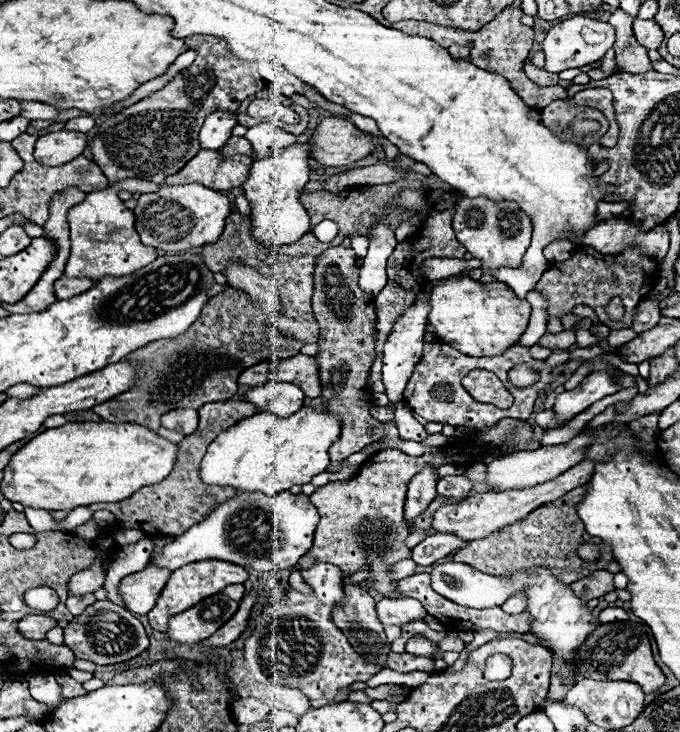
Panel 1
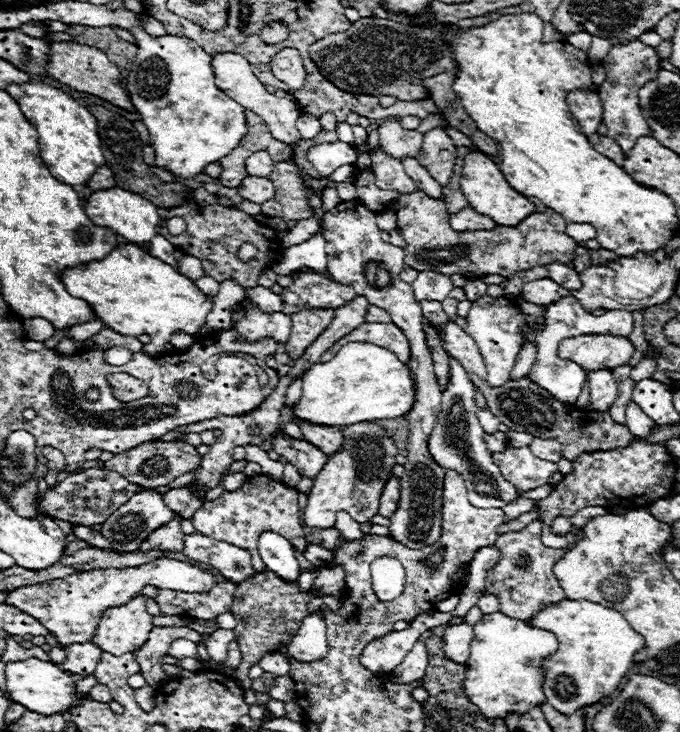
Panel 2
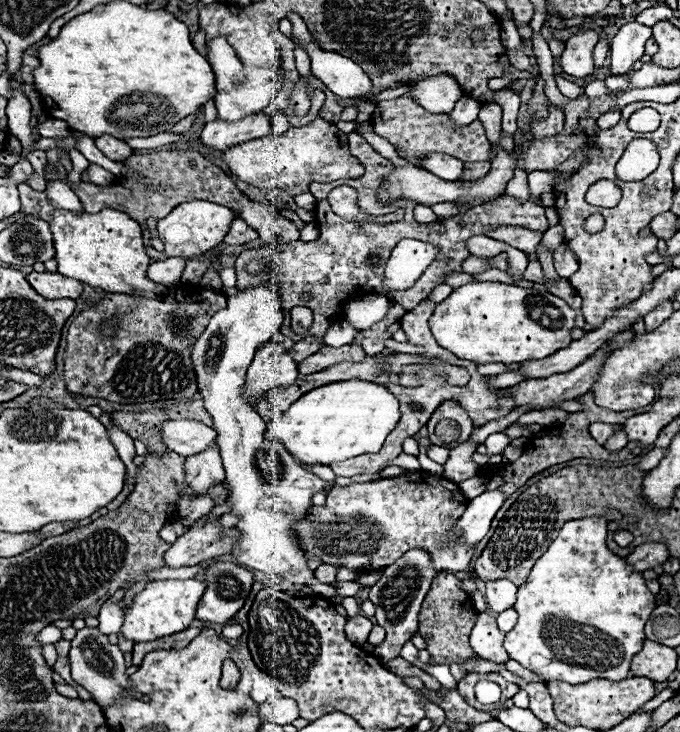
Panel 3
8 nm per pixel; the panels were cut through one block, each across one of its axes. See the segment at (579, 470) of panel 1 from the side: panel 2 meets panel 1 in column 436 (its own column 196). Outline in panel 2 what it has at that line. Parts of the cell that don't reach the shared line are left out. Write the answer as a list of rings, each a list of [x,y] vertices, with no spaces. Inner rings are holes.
[[[252,476],[248,478],[238,490],[224,492],[220,498],[208,502],[204,500],[202,506],[194,512],[192,524],[196,532],[210,536],[220,542],[228,542],[232,546],[244,548],[252,556],[252,566],[256,572],[264,572],[266,566],[258,554],[258,536],[264,530],[276,530],[278,534],[284,534],[294,548],[300,552],[308,544],[302,532],[302,512],[298,508],[298,490],[288,488],[270,476]]]

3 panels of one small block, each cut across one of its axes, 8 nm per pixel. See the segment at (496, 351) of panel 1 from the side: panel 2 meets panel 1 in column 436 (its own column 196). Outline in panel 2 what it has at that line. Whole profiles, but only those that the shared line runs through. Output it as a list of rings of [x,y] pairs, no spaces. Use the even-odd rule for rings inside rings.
[[[120,244],[104,260],[96,260],[72,270],[64,270],[64,286],[74,298],[86,300],[94,308],[96,318],[102,318],[102,322],[114,332],[124,334],[124,336],[140,336],[140,334],[152,336],[154,356],[162,354],[164,346],[170,342],[172,334],[178,330],[190,336],[200,336],[200,328],[206,326],[206,316],[210,314],[214,306],[214,300],[202,294],[198,286],[194,284],[194,280],[176,272],[166,262],[146,254],[136,244]]]

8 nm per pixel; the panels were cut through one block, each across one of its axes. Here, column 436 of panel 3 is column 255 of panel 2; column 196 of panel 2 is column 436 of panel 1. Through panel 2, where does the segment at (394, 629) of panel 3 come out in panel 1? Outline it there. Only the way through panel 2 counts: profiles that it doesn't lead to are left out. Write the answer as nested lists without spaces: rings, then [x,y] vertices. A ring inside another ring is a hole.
[[[436,532],[432,536],[426,536],[416,548],[412,548],[412,560],[418,566],[430,566],[436,560],[448,556],[450,552],[458,550],[464,546],[464,540],[456,538],[454,534],[444,534],[444,532]]]

